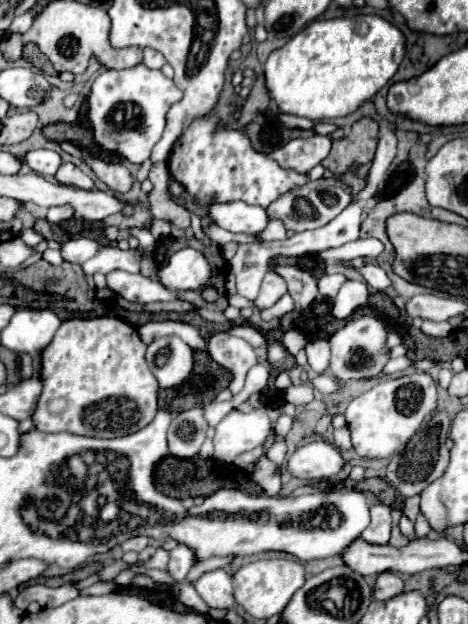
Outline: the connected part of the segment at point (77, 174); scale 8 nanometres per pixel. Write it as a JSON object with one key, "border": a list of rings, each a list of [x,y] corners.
{"border":[[[63,163],[59,167],[55,179],[59,183],[73,185],[73,187],[79,187],[79,189],[93,189],[93,181],[89,179],[89,175],[83,169],[79,169],[77,165],[73,165],[73,163]]]}

